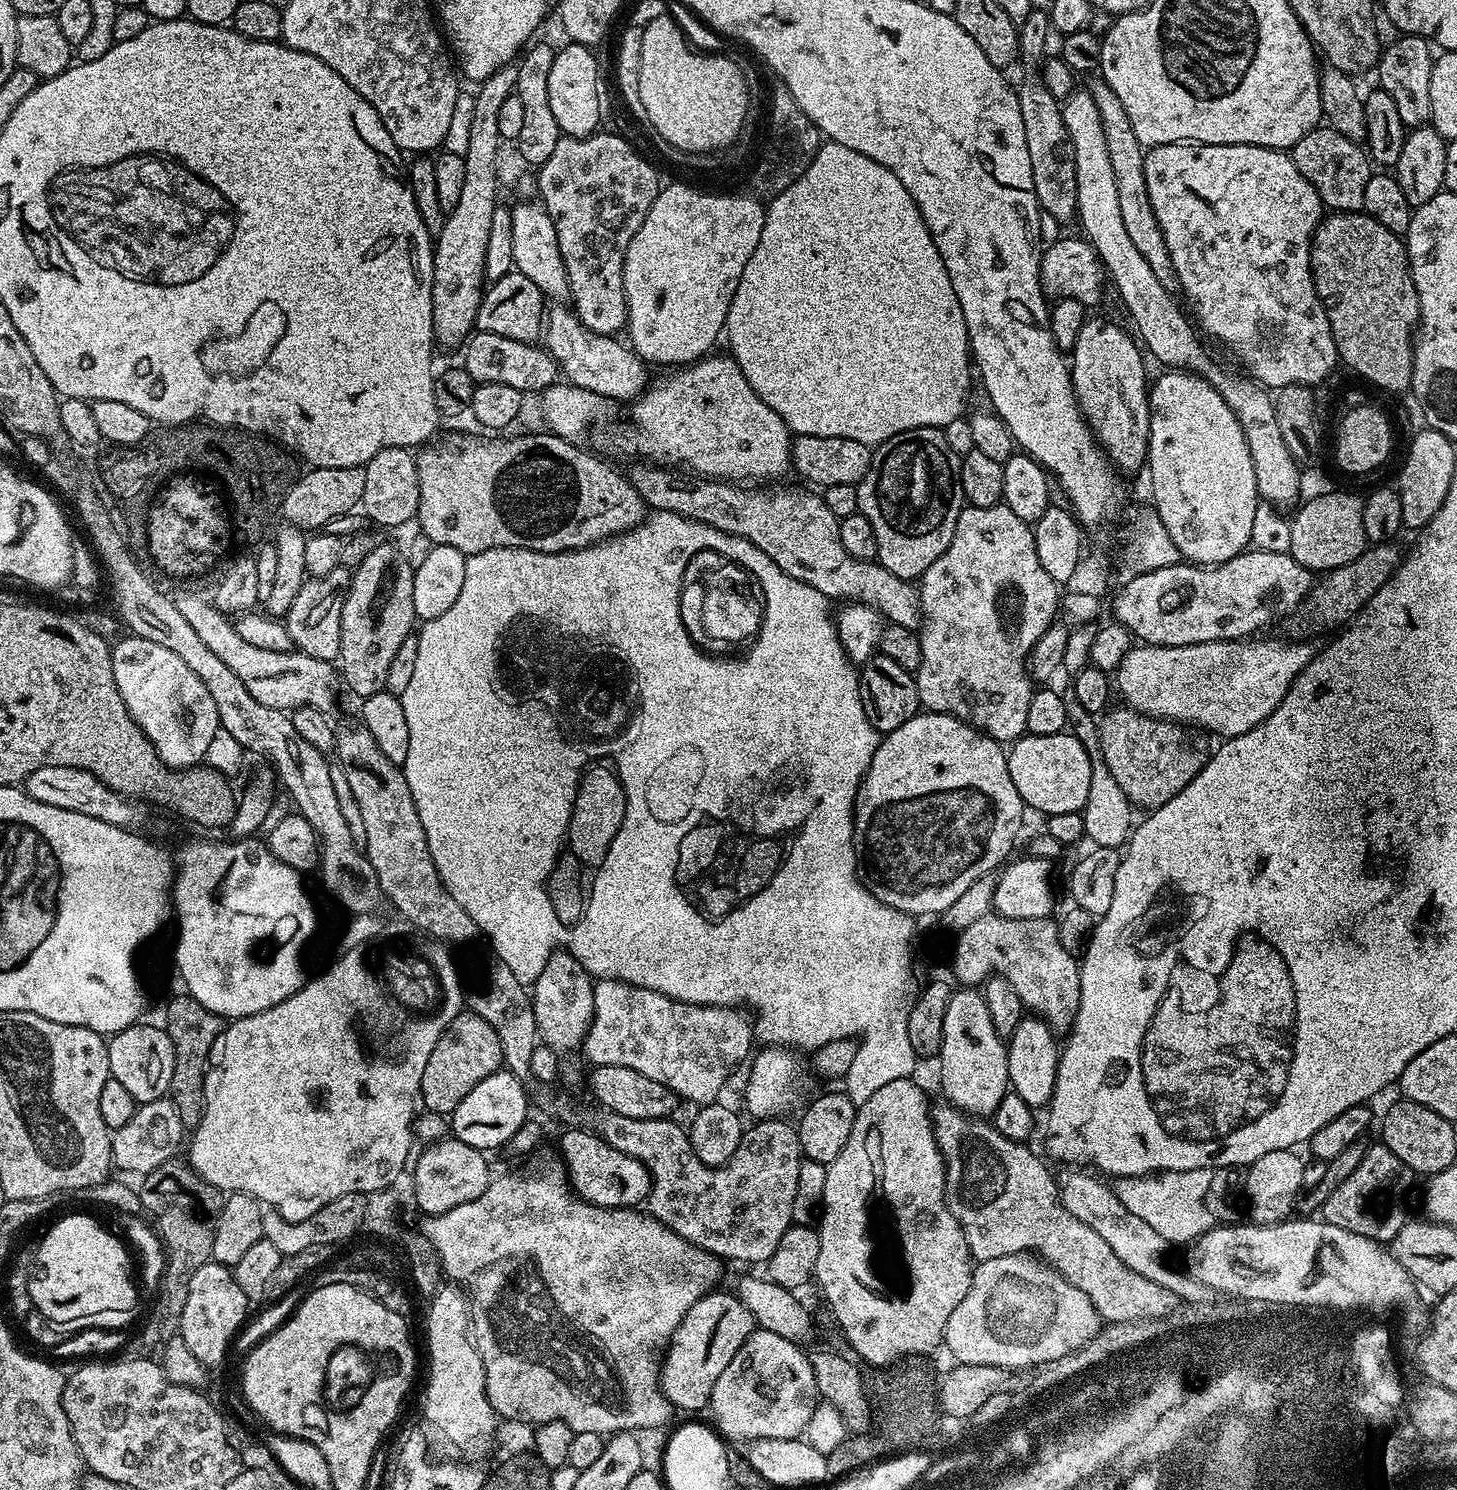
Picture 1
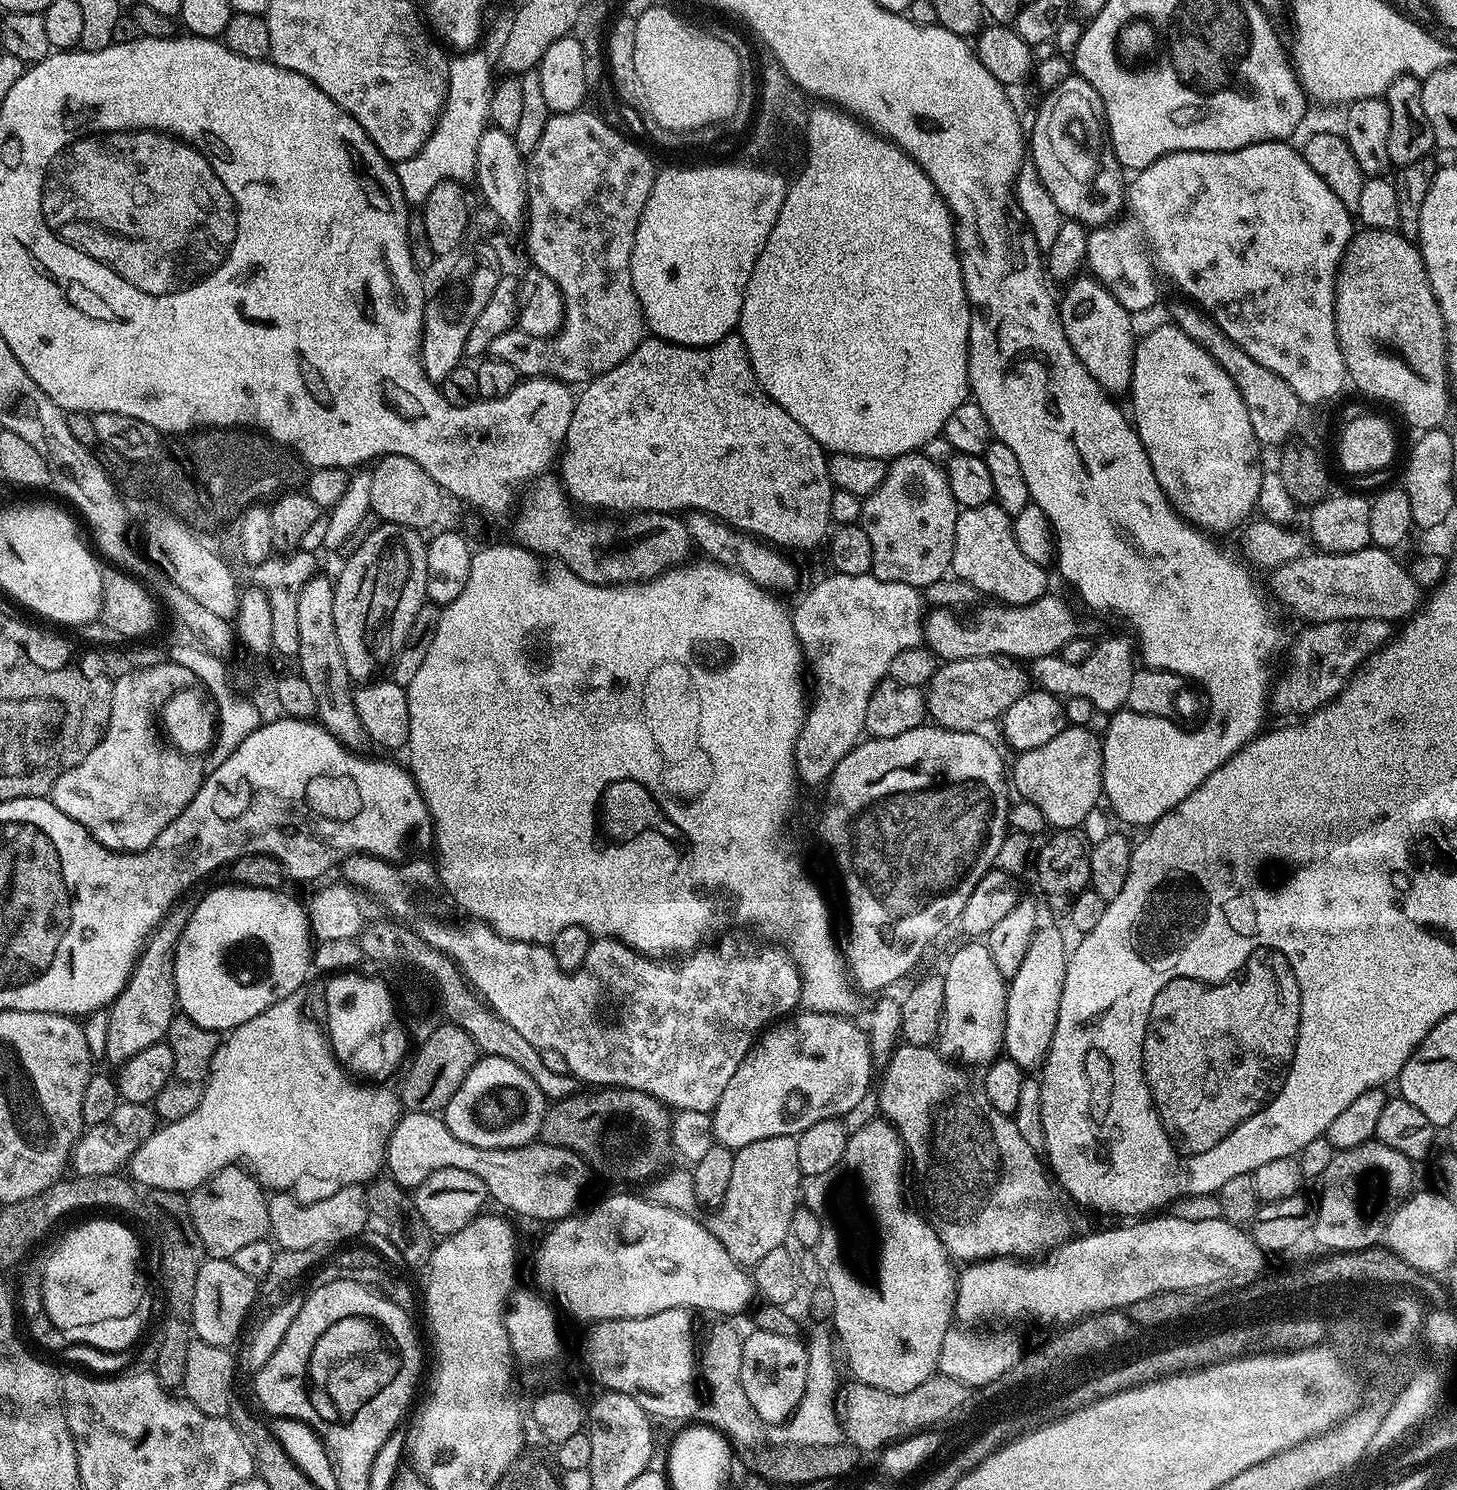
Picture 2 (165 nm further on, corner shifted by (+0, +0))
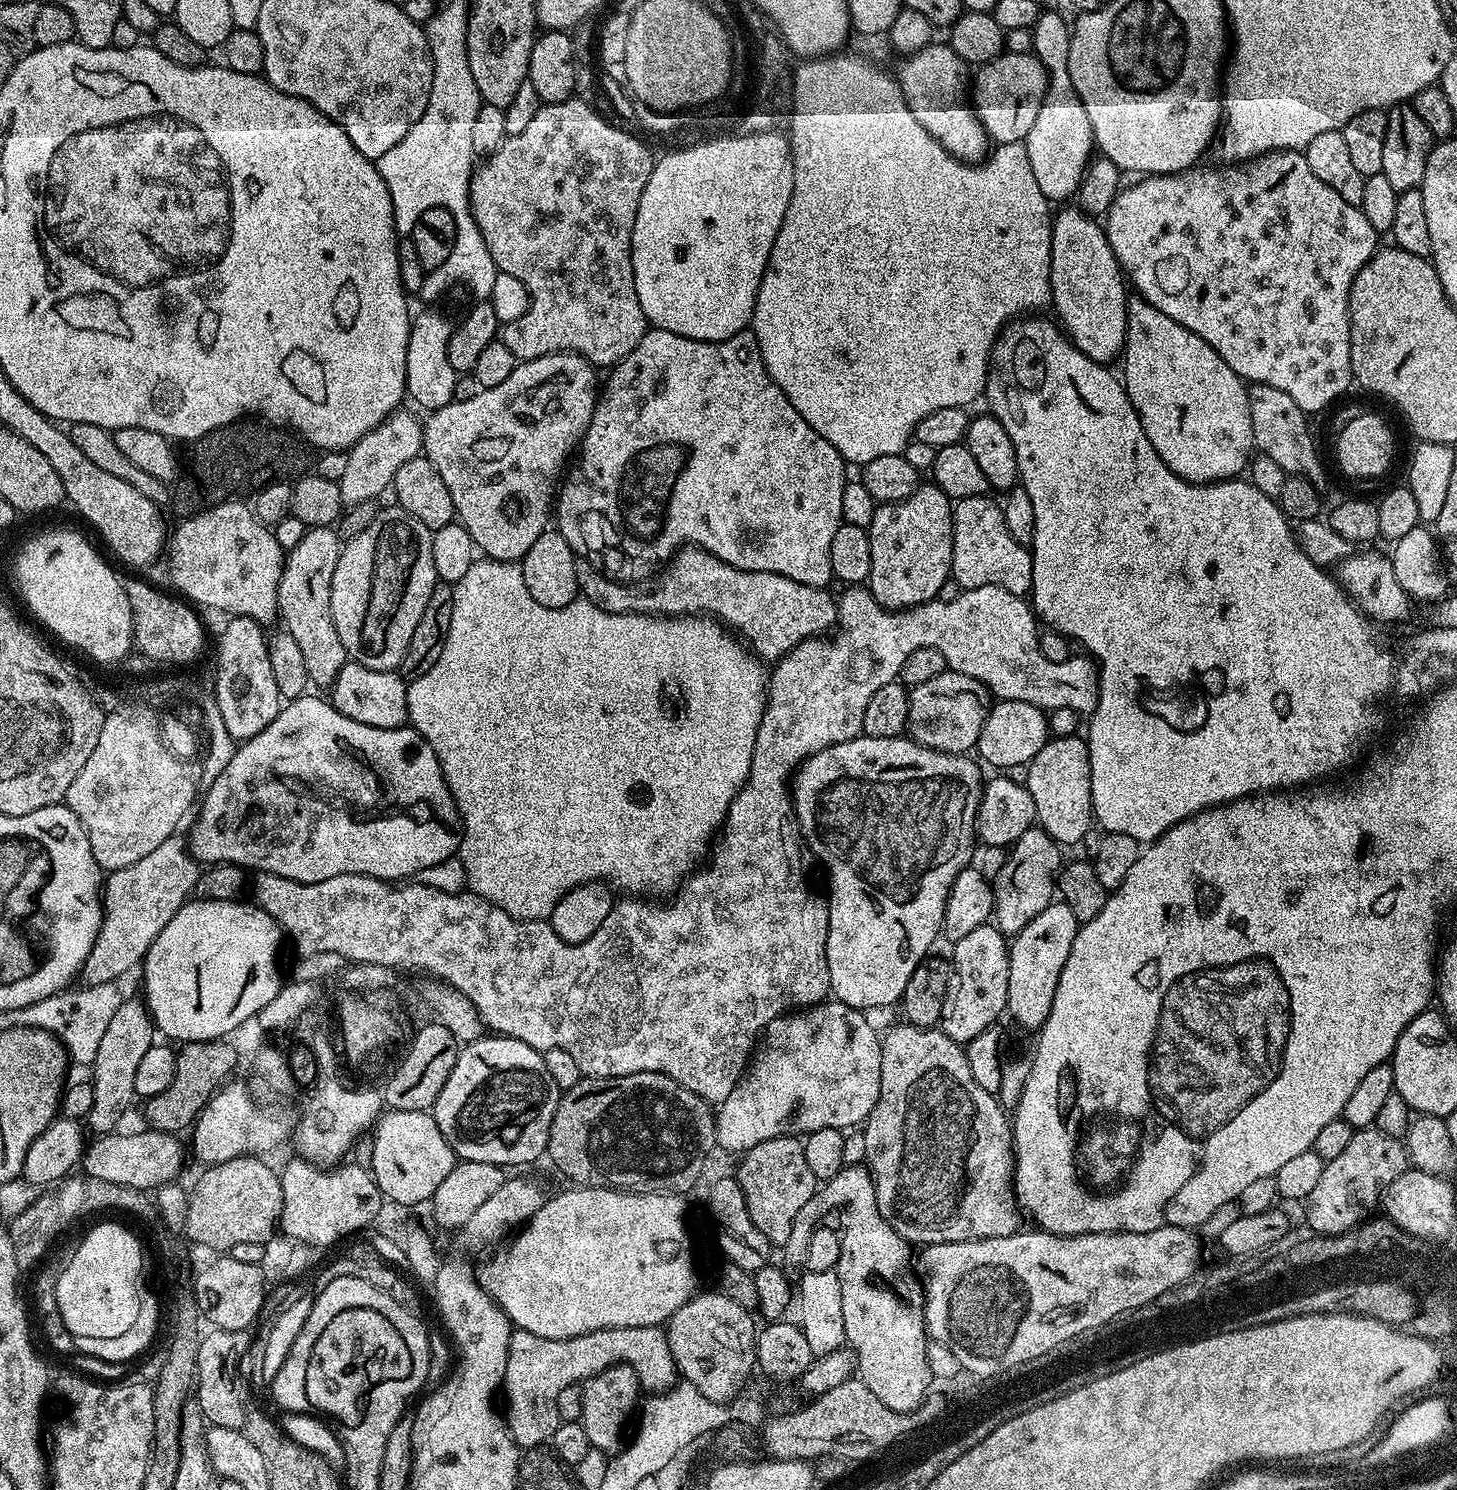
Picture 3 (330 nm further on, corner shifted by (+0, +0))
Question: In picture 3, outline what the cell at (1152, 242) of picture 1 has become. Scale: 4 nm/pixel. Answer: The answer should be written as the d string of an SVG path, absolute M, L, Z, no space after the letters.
M1252 384L1248 388L1248 401L1253 445L1263 455L1274 458L1274 462L1278 462L1288 476L1300 476L1311 484L1323 485L1324 464L1320 461L1320 452L1308 429L1309 417L1300 409L1298 402L1294 402L1286 390L1277 390L1265 384Z

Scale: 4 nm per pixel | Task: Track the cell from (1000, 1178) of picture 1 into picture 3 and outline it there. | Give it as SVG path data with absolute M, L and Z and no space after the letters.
M900 1022L897 1028L883 1033L880 1041L880 1057L882 1058L882 1078L880 1093L874 1110L864 1121L862 1131L866 1138L866 1167L872 1175L876 1204L881 1216L893 1230L912 1246L926 1244L945 1244L946 1242L966 1242L967 1240L985 1240L986 1238L1006 1238L1010 1234L1021 1231L1021 1209L1014 1199L1014 1153L1012 1151L1012 1126L1005 1109L991 1092L982 1090L978 1082L974 1082L974 1074L970 1074L968 1053L939 1027L919 1028L907 1022Z

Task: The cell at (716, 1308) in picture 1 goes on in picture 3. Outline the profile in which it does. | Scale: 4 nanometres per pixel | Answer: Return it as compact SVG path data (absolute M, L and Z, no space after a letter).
M663 1327L603 1328L574 1338L538 1338L538 1334L513 1331L506 1358L502 1400L508 1403L506 1423L516 1447L531 1450L551 1441L560 1420L556 1399L566 1386L583 1385L611 1364L629 1364L645 1393L666 1392L677 1383L676 1362Z

